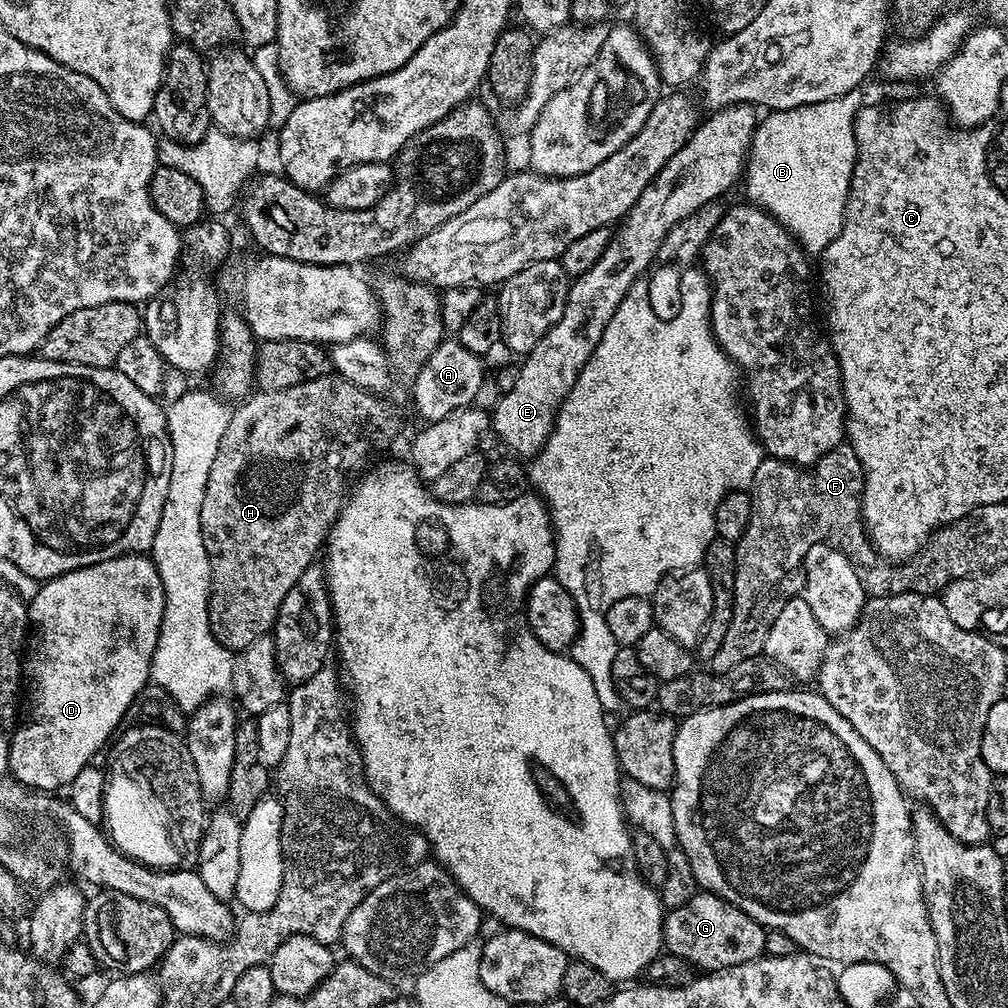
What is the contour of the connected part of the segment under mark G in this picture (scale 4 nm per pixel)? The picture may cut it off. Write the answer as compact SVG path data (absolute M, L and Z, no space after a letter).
M704 890L689 898L685 904L671 909L662 920L662 944L671 955L682 958L693 969L704 974L714 972L726 972L739 964L745 964L751 960L761 959L764 951L764 928L754 918L750 918L742 910L738 910L732 904L727 904L721 896L713 896L711 892Z

